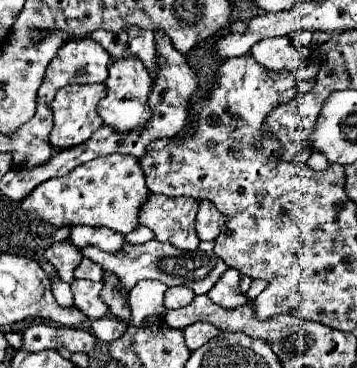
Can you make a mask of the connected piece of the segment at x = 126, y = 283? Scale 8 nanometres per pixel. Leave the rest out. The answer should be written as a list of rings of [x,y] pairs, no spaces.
[[[151,240],[145,244],[129,244],[123,242],[123,248],[119,252],[103,252],[97,246],[85,246],[79,250],[85,258],[101,264],[105,272],[113,272],[119,276],[121,286],[125,292],[129,292],[139,280],[161,280],[167,286],[187,286],[195,294],[207,294],[219,280],[219,276],[227,270],[227,266],[217,260],[215,254],[205,254],[201,250],[185,252],[179,248],[173,248],[171,244],[163,244],[159,240]]]

